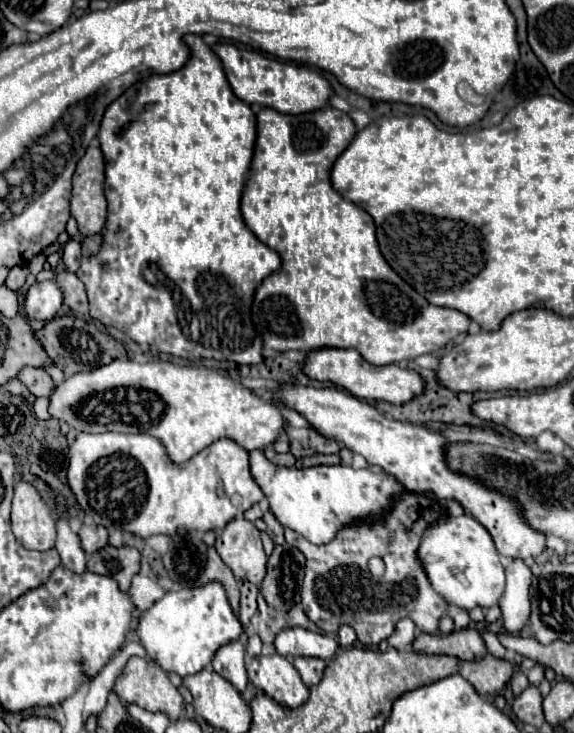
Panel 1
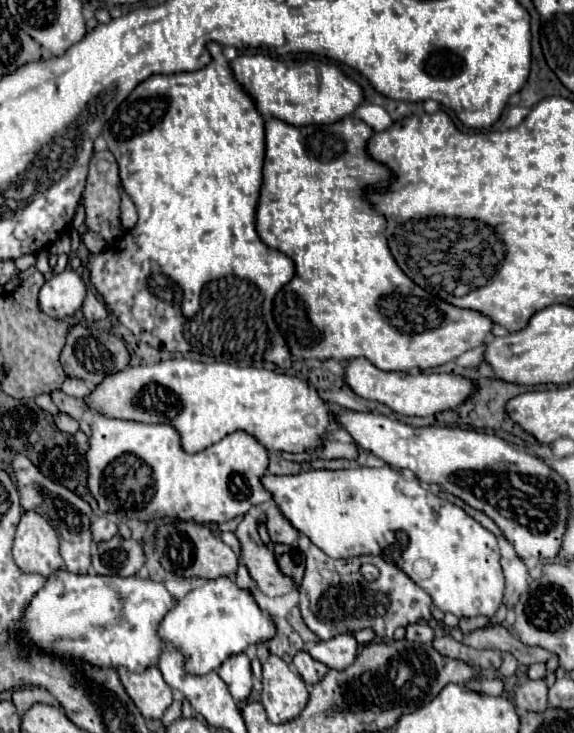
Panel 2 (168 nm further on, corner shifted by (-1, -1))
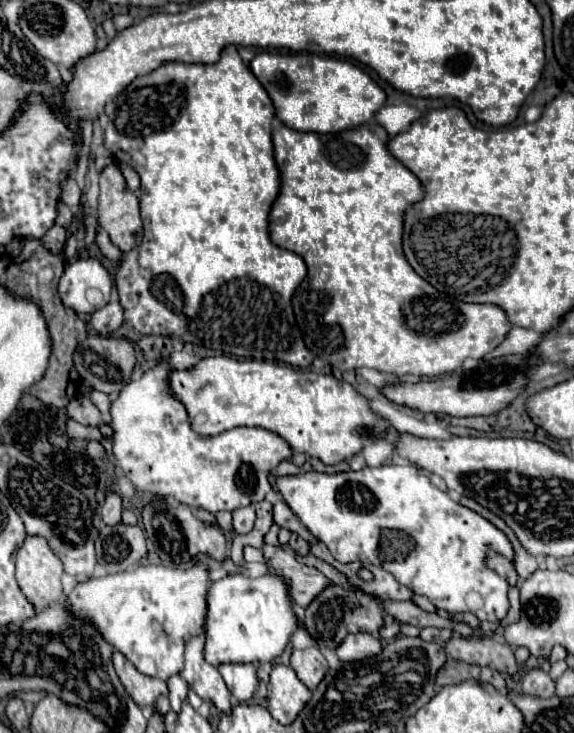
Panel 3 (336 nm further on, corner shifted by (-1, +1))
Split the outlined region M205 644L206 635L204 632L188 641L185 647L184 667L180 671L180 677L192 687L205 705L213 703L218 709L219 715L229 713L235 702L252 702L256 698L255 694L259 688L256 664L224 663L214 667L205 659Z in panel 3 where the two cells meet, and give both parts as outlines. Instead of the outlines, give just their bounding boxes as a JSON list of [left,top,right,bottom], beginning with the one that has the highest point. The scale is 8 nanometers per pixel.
[[180,632,235,715],[217,663,259,703]]

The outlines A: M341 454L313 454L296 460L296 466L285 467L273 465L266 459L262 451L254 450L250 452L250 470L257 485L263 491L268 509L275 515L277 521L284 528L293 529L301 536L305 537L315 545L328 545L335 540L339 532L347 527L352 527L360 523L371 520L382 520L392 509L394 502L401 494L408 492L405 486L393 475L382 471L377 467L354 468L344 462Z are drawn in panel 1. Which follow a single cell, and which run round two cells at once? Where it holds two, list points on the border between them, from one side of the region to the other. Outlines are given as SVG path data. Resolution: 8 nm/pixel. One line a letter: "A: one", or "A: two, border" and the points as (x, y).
A: two, border (343, 462), (306, 467), (295, 466)

